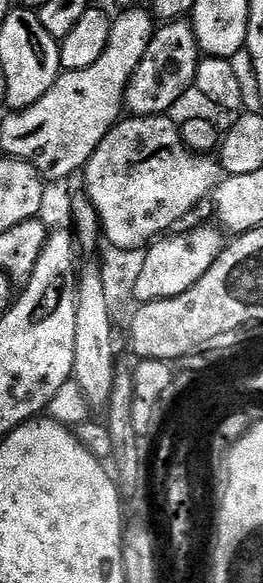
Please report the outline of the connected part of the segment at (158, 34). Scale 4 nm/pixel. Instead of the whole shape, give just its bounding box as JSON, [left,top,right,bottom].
[123,19,201,116]

